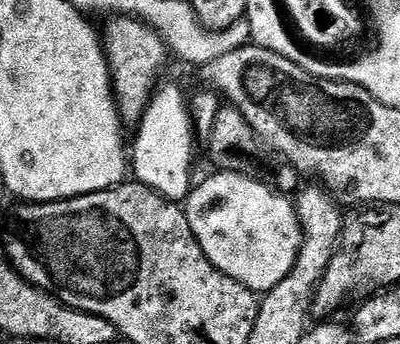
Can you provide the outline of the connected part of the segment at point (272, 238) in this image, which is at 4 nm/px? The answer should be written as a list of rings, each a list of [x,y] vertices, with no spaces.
[[[212,172],[205,182],[197,181],[186,199],[186,213],[190,228],[210,264],[226,276],[238,280],[246,288],[257,292],[267,292],[274,284],[282,284],[298,260],[304,233],[296,215],[296,207],[291,197],[278,194],[264,182],[256,182],[246,174],[226,174]]]

